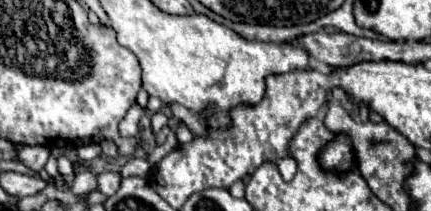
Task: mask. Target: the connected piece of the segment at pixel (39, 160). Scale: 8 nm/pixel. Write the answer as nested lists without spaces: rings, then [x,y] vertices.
[[[35,145],[35,147],[25,147],[21,153],[17,153],[17,159],[35,171],[41,171],[47,163],[47,153],[49,153],[47,147]]]

